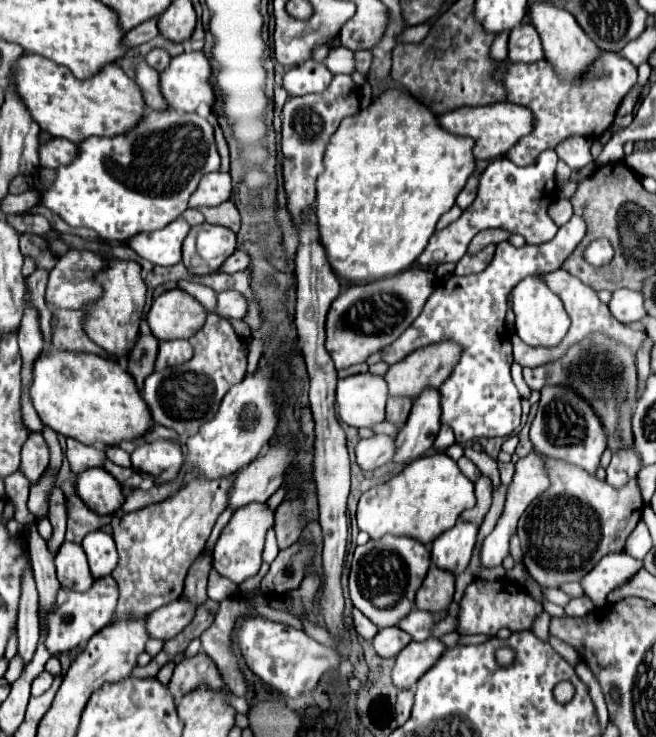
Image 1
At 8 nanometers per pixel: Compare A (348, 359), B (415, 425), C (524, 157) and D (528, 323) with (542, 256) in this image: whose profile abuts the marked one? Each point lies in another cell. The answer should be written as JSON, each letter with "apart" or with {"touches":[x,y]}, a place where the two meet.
{"A":{"touches":[414,319]},"B":{"touches":[440,405]},"C":"apart","D":{"touches":[524,279]}}

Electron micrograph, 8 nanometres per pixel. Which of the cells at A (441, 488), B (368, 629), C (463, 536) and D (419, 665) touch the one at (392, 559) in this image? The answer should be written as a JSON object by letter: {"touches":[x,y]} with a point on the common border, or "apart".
{"A":{"touches":[401,536]},"B":{"touches":[367,617]},"C":{"touches":[430,555]},"D":"apart"}

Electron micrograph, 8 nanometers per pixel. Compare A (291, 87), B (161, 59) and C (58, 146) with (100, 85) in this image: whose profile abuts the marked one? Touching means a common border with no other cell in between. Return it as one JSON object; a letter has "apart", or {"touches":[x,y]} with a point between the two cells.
{"A":"apart","B":"apart","C":{"touches":[66,139]}}

